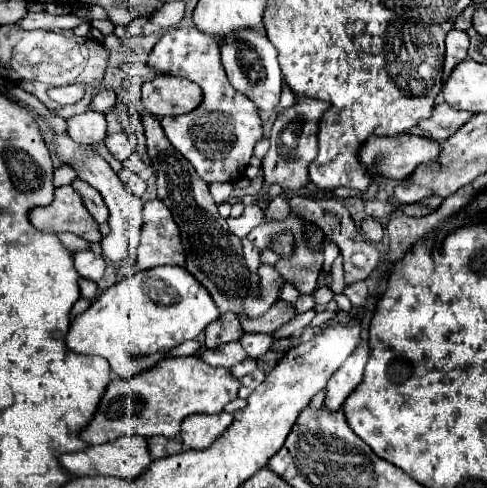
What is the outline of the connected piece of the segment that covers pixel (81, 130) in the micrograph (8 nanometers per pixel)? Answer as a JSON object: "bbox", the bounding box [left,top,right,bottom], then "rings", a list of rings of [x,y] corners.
{"bbox":[67,110,107,144],"rings":[[[93,110],[67,118],[67,134],[79,144],[97,144],[107,136],[105,116]]]}

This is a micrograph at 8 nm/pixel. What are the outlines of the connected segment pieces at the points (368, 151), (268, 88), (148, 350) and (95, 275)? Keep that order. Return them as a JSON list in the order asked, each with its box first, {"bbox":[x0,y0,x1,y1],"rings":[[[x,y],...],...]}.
[{"bbox":[359,134,439,180],"rings":[[[411,134],[393,136],[393,138],[391,136],[389,138],[387,136],[371,136],[363,144],[359,158],[375,174],[381,174],[381,176],[391,178],[391,180],[403,180],[409,174],[413,174],[417,166],[439,164],[439,144],[435,140],[427,140],[423,136],[411,136]]]},{"bbox":[221,30,283,110],"rings":[[[235,30],[235,34],[227,34],[227,38],[221,40],[221,62],[235,90],[251,98],[259,110],[275,110],[283,88],[283,76],[277,50],[261,30]]]},{"bbox":[65,270,219,380],"rings":[[[183,270],[181,288],[169,288],[171,276],[159,276],[159,284],[167,284],[165,288],[151,288],[155,278],[141,274],[117,280],[83,314],[75,316],[65,338],[67,348],[85,356],[103,356],[111,364],[111,370],[127,380],[157,366],[171,348],[197,338],[207,324],[219,318],[213,298],[187,270]]]},{"bbox":[73,250,105,282],"rings":[[[93,250],[77,252],[73,256],[73,262],[75,262],[75,268],[77,268],[79,276],[87,278],[87,280],[93,280],[93,282],[99,282],[103,272],[105,272],[103,256],[99,252],[93,252]]]}]

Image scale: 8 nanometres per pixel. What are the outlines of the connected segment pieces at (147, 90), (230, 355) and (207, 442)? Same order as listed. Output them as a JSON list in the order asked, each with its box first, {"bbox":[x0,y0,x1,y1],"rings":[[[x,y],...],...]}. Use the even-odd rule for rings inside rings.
[{"bbox":[141,76,201,116],"rings":[[[155,76],[143,84],[141,102],[155,116],[179,116],[199,106],[201,88],[187,78]]]},{"bbox":[201,342,247,368],"rings":[[[227,342],[227,344],[221,344],[213,350],[203,350],[201,352],[201,358],[211,364],[211,366],[225,366],[225,368],[231,368],[239,362],[243,362],[247,358],[247,352],[243,350],[241,342]]]},{"bbox":[181,414,233,448],"rings":[[[195,414],[187,416],[181,424],[183,446],[187,448],[207,448],[217,440],[233,422],[233,414]]]}]

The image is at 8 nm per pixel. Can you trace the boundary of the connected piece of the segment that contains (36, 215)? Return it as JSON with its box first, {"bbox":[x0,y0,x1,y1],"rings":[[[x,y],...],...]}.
{"bbox":[29,186,101,244],"rings":[[[73,186],[57,188],[49,206],[37,206],[29,210],[29,222],[41,232],[71,232],[91,244],[101,242],[97,222],[91,218]]]}

